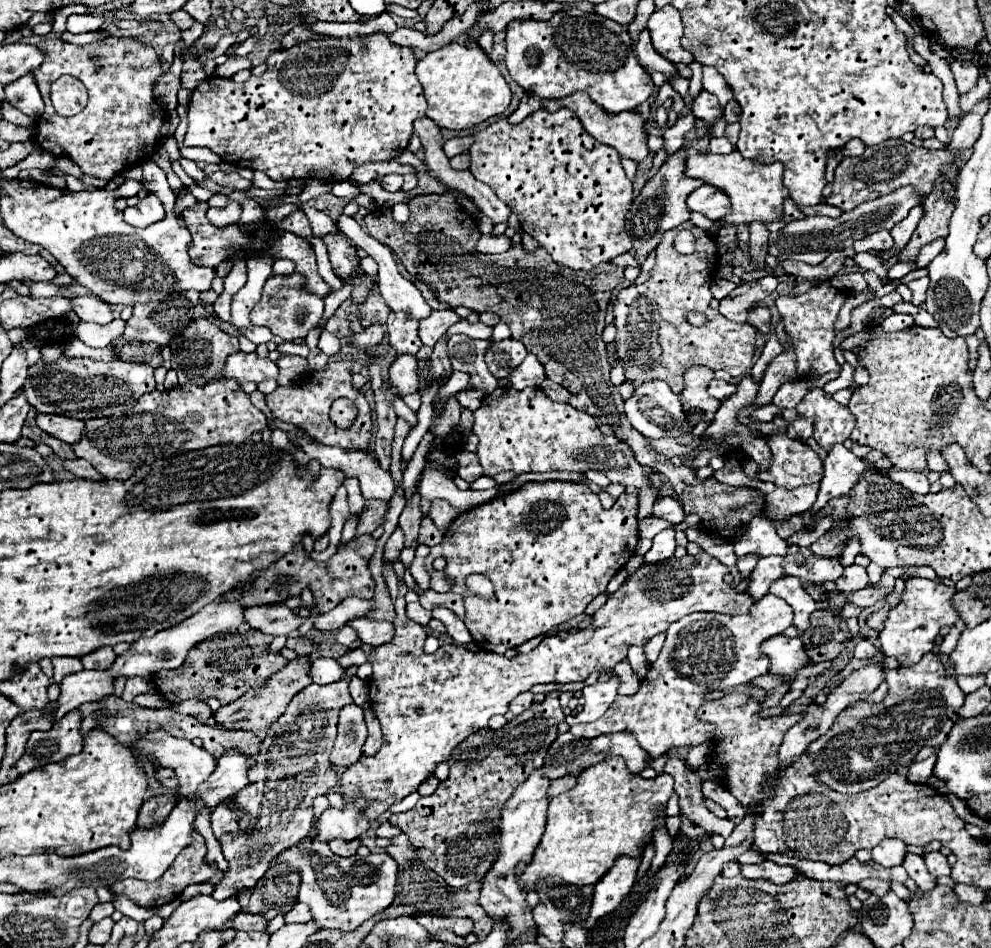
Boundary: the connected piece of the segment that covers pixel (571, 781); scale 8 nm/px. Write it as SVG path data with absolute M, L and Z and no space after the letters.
M574 777L550 781L550 787L548 787L548 799L552 799L554 795L560 795L560 793L564 793L564 791L570 791L574 785L576 785L576 779L574 779Z

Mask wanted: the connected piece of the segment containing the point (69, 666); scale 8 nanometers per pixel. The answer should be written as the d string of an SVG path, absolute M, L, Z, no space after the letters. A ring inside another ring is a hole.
M54 657L52 665L54 665L54 677L52 677L54 683L60 683L66 675L78 673L84 669L80 659L76 659L76 657Z

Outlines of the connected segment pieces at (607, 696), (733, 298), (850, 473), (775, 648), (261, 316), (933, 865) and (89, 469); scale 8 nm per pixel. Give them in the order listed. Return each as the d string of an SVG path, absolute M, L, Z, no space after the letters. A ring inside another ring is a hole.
M610 677L610 681L594 683L590 687L584 687L584 691L582 691L584 707L582 707L582 711L578 711L574 715L568 715L566 723L576 725L576 723L590 723L590 721L600 719L606 713L606 709L610 707L610 703L614 701L618 685L620 685L620 679Z
M768 273L766 277L762 277L758 281L744 283L740 287L736 287L726 299L720 301L720 313L730 321L744 323L748 319L750 305L754 305L756 301L762 301L764 297L774 293L776 287L778 287L778 279L772 273Z
M834 445L828 451L828 457L824 459L826 473L820 483L818 499L812 507L826 507L826 501L830 501L838 495L846 495L846 491L850 491L850 487L854 487L854 483L858 483L858 479L866 467L874 467L874 465L858 459L844 445Z
M776 635L776 639L762 643L762 651L770 657L770 669L780 675L796 675L798 669L812 663L800 637L788 639L784 635Z
M272 275L262 291L260 303L256 303L250 311L250 321L254 325L264 325L284 341L304 339L310 329L314 329L324 313L324 299L318 295L310 295L304 291L306 279L302 275ZM280 325L280 327L278 327Z
M930 851L930 853L926 853L926 855L924 855L924 861L926 861L928 871L930 871L934 877L950 875L950 863L948 863L948 859L946 859L940 851Z
M72 459L72 461L64 461L64 469L68 469L70 473L74 473L76 477L84 477L84 479L102 479L102 475L98 475L98 471L86 461L86 459Z

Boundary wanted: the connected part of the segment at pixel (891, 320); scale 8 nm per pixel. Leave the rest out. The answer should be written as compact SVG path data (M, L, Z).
M892 313L890 317L886 317L882 321L882 327L886 331L898 331L898 329L906 329L910 325L914 325L914 319L910 315L896 315L896 313Z

